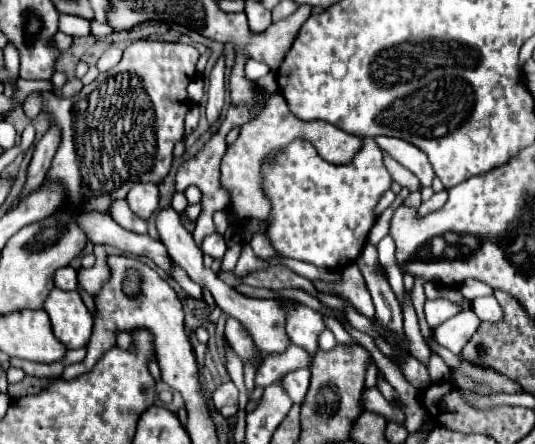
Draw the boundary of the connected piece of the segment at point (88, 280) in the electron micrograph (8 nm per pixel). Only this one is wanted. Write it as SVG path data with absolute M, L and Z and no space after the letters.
M94 245L94 255L96 255L96 265L90 269L80 267L78 269L78 287L86 291L88 295L98 295L98 291L108 283L110 279L110 267L106 263L106 249L102 245Z

